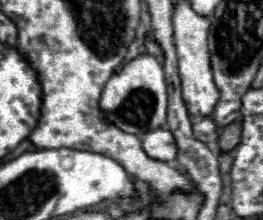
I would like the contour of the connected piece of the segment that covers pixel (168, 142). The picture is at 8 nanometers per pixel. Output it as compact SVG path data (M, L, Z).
M162 128L146 132L142 136L142 148L154 160L164 160L164 162L176 160L176 154L178 154L178 148L174 144L174 136Z

